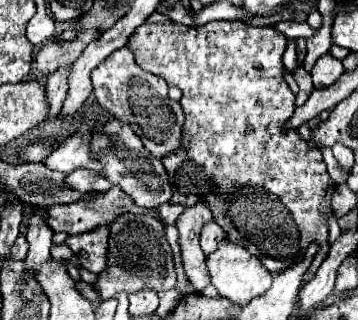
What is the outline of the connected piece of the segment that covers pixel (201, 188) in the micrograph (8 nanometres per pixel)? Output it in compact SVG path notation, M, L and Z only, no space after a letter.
M212 21L200 27L186 27L180 23L144 23L130 35L128 47L144 71L160 75L166 79L168 87L182 89L180 105L186 121L180 147L162 159L174 187L172 203L184 207L202 201L208 203L214 221L222 225L226 239L240 243L258 255L264 267L272 273L298 263L308 245L318 241L320 251L306 273L308 281L329 251L327 220L333 214L331 199L336 185L328 175L322 151L310 147L296 129L284 131L296 109L296 97L284 79L282 53L286 41L284 33L276 31L272 25L254 27L232 21Z

